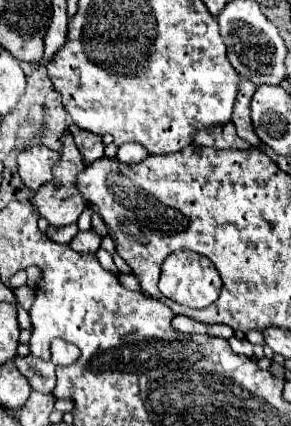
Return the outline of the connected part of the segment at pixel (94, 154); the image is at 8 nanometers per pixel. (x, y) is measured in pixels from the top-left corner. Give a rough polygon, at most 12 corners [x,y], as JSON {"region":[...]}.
{"region":[[74,124],[68,130],[84,164],[104,156],[100,136],[84,132]]}

